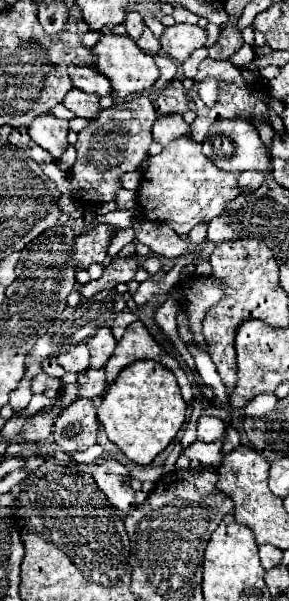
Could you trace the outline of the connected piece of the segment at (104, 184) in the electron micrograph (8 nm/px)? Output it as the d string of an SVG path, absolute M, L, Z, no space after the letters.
M136 96L130 100L116 100L108 110L102 110L80 134L78 134L78 142L76 142L76 164L70 170L70 188L72 188L72 196L76 198L76 202L84 202L84 204L96 204L96 202L110 202L114 200L116 190L120 188L120 176L124 172L132 172L140 166L140 162L148 156L148 146L152 144L152 126L158 120L158 112L154 108L154 104L150 102L148 96Z

